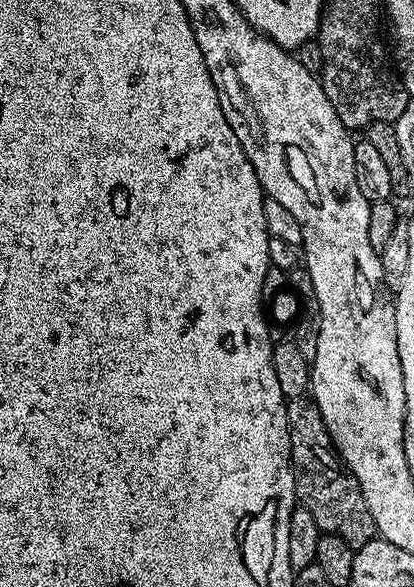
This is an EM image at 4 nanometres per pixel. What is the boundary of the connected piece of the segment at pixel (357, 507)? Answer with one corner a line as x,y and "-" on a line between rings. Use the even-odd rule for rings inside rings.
308,395
288,401
287,422
289,423
289,459
293,461
293,477
297,487
297,499
300,507
311,510
315,522
327,536
338,536
343,542
360,546
377,536
375,518
371,518
371,510
367,510
367,498
363,498
363,490
359,482
348,468
344,467
329,437
327,426
323,422
323,414
319,414
317,404

